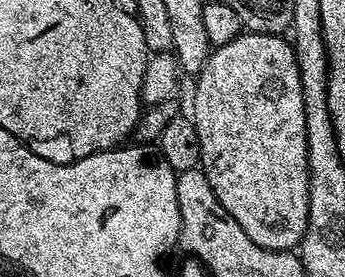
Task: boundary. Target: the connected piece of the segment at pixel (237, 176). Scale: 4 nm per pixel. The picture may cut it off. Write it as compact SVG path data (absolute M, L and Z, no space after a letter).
M243 32L236 40L217 47L211 53L202 73L197 75L196 82L198 82L198 87L194 90L194 111L192 111L192 117L196 132L200 136L200 152L202 153L200 169L206 174L206 179L216 196L216 200L220 200L220 204L226 209L228 216L232 216L232 220L236 220L236 224L240 224L240 228L244 228L248 240L252 240L257 246L262 246L266 250L293 251L301 243L306 231L306 221L308 220L308 184L310 183L308 140L306 139L306 125L304 124L304 96L302 95L300 72L296 64L293 45L285 37L277 34Z

